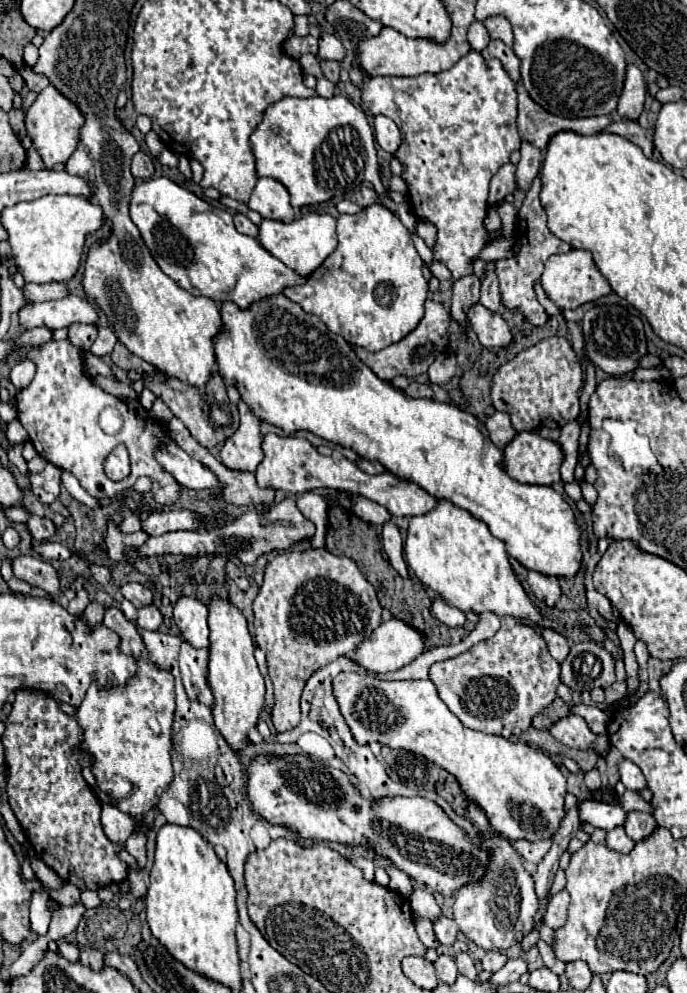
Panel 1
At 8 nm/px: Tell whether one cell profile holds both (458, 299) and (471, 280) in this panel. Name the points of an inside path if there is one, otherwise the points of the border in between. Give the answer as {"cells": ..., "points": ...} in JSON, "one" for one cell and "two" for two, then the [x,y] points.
{"cells":"one","points":[[461,294]]}

